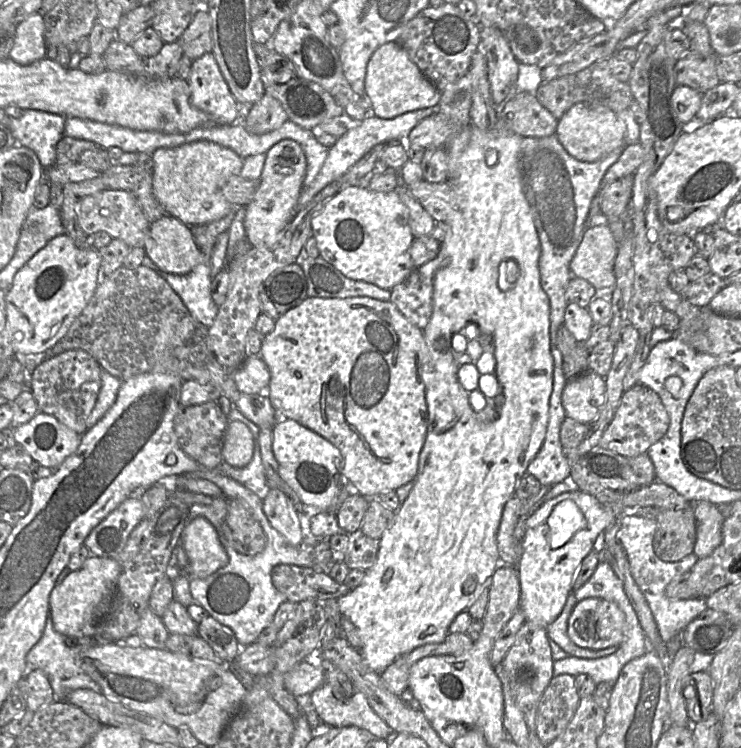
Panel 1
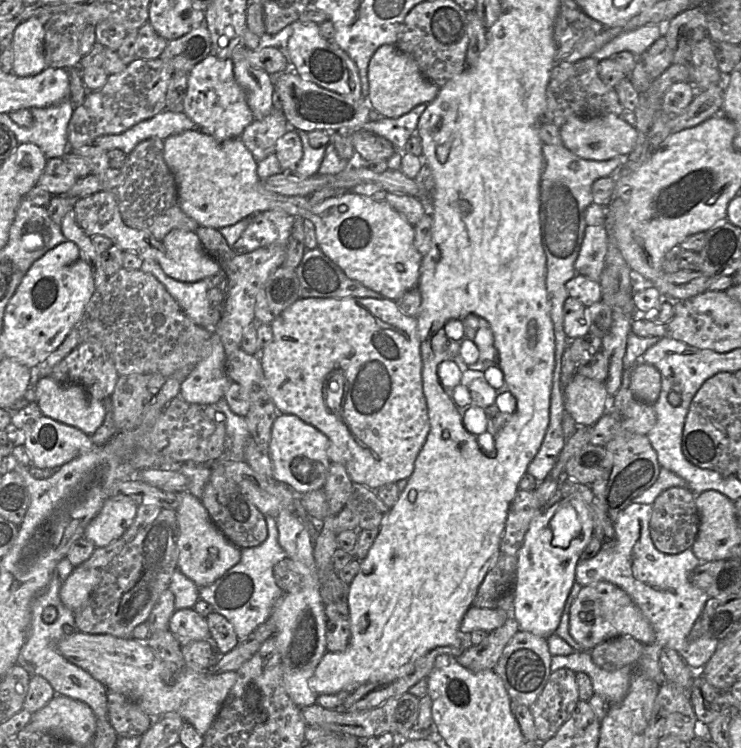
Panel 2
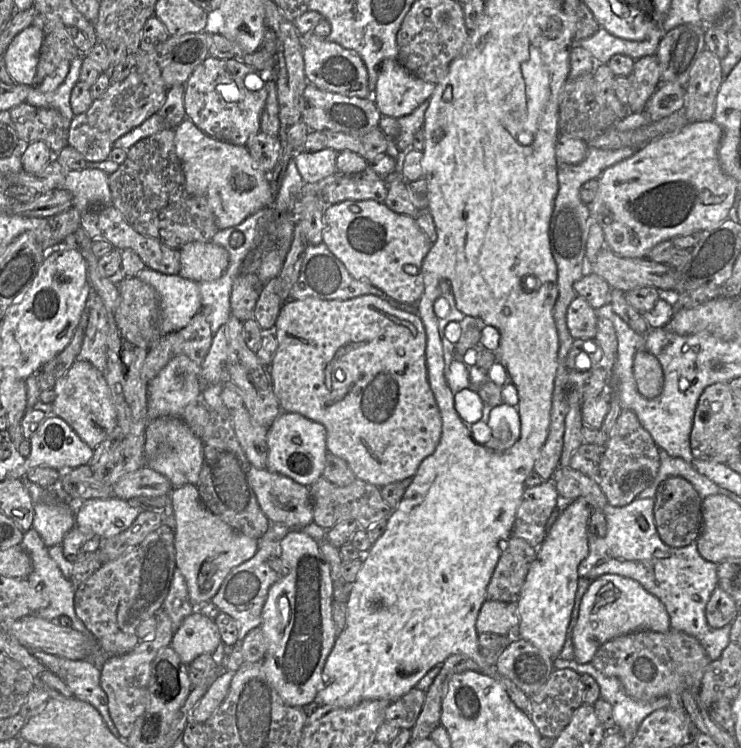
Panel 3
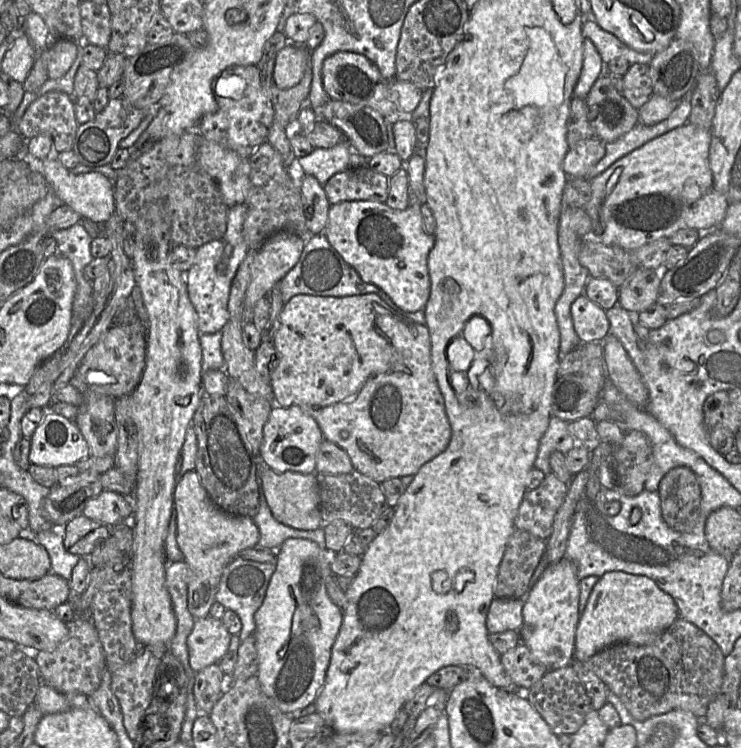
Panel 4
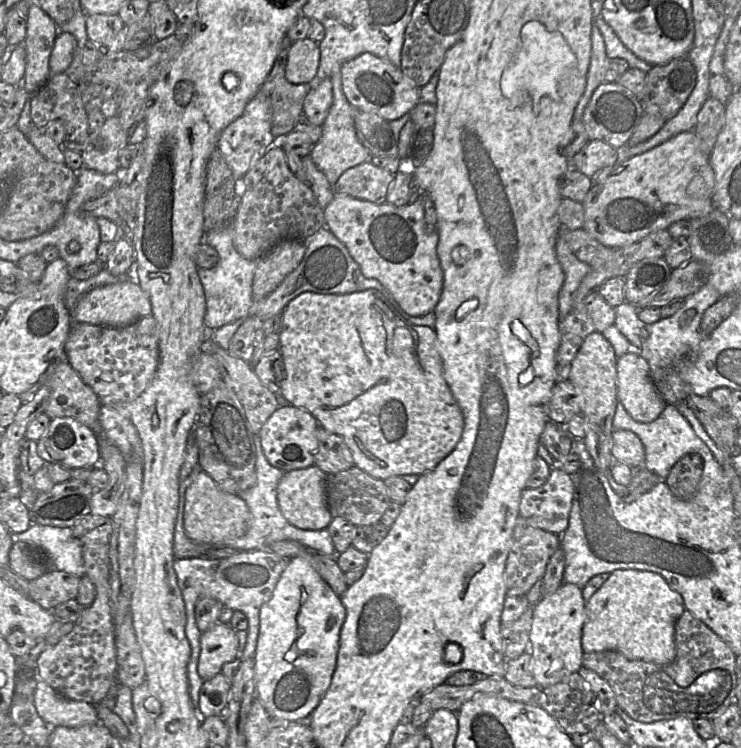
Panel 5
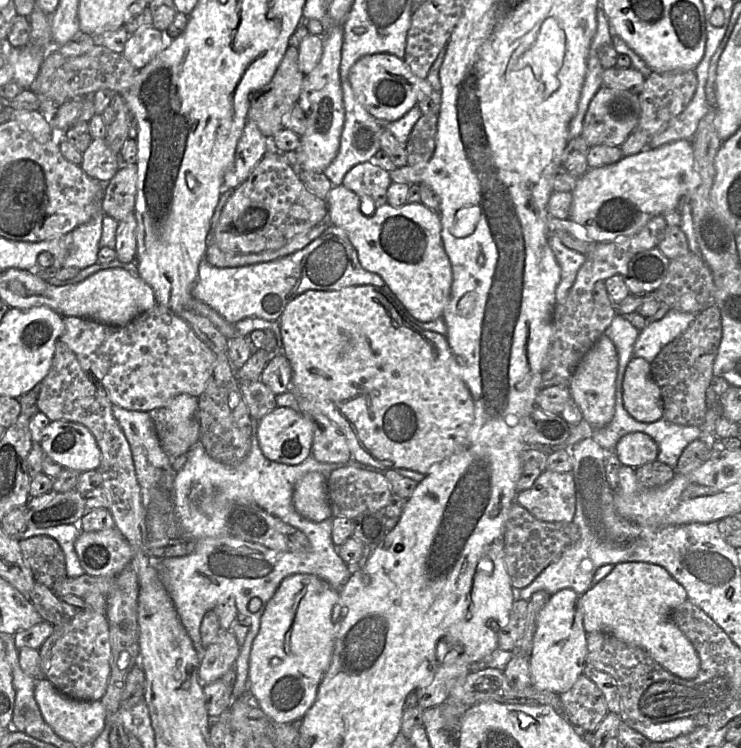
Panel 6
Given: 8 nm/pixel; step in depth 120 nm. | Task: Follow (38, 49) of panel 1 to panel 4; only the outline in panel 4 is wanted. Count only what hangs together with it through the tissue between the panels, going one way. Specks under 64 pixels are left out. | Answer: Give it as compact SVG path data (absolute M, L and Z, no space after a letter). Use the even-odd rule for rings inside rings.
M23 33L13 41L5 53L1 69L14 80L24 83L35 59L36 50L28 36Z

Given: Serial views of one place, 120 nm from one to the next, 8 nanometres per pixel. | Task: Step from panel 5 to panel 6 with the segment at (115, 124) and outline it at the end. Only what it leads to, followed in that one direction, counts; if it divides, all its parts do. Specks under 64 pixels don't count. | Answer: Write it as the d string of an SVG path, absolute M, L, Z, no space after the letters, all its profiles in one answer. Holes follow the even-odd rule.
M104 138L92 139L83 152L82 170L93 179L107 183L120 169L121 159L113 153Z

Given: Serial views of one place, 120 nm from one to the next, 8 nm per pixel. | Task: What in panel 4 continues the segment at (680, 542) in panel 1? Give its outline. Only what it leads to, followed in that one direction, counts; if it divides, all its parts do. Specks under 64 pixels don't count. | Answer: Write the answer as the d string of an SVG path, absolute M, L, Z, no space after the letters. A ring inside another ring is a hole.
M686 466L672 468L661 479L657 491L667 525L681 533L691 532L701 506L701 489L695 473Z

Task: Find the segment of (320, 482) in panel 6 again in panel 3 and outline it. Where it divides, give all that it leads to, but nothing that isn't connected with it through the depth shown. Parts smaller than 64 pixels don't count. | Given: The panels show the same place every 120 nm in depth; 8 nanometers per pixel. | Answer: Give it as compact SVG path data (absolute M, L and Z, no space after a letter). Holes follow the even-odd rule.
M254 466L249 468L248 481L261 510L269 521L285 524L289 527L303 527L314 521L309 487L279 473L270 472L267 469L257 469Z

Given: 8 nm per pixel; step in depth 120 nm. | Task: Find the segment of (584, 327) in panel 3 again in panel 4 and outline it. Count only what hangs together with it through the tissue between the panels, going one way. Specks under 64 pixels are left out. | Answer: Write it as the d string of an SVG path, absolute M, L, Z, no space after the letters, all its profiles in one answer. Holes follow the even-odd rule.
M584 293L572 303L570 311L580 343L602 342L609 335L605 310Z

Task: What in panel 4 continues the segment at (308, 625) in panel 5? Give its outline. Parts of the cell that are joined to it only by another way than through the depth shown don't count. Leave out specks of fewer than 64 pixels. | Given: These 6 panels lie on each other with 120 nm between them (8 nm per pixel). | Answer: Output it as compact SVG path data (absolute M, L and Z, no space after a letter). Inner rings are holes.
M304 538L285 540L276 551L276 570L270 579L263 603L254 615L259 683L278 709L291 716L315 703L324 686L332 647L342 625L342 609L331 601L326 590L326 579L331 573L322 548L314 541Z

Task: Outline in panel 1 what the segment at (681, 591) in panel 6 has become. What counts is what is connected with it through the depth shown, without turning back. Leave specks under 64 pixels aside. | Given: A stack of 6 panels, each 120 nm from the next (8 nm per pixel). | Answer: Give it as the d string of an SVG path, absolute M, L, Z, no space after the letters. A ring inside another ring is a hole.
M585 598L573 607L567 634L575 645L599 650L619 646L625 626L625 615L616 603L603 598Z

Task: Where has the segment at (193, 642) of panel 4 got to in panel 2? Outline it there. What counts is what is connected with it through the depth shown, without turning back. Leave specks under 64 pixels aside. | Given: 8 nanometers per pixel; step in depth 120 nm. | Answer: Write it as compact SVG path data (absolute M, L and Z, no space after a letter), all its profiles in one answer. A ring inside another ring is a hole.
M193 608L175 610L169 621L169 630L181 645L211 640L207 619Z

